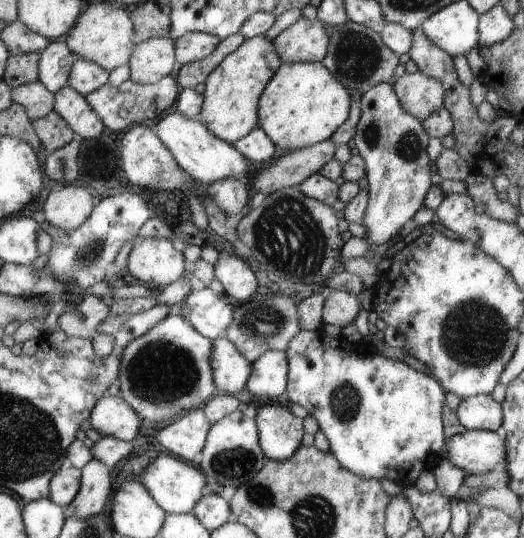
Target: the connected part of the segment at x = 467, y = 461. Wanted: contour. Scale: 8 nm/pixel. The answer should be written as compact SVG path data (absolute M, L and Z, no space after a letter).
M466 430L452 436L448 440L448 453L446 458L454 467L467 474L486 474L498 467L504 467L507 447L505 440L500 439L496 432L488 430Z

